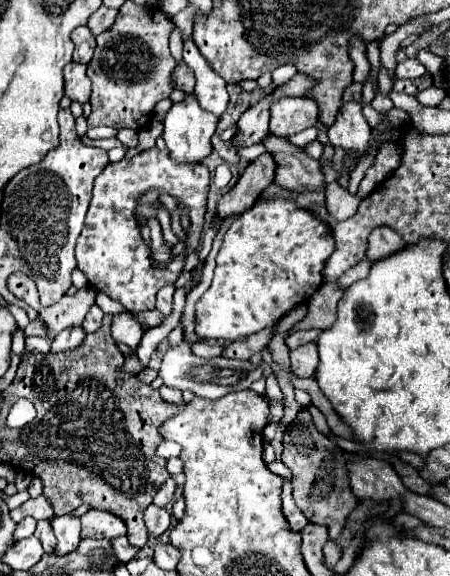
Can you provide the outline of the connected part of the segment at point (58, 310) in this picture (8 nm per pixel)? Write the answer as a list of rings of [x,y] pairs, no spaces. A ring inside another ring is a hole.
[[[85,286],[81,290],[77,290],[75,296],[63,296],[57,304],[43,308],[39,319],[30,322],[29,326],[25,328],[26,336],[33,336],[33,334],[53,334],[57,336],[61,328],[73,326],[73,324],[81,324],[85,314],[89,312],[89,308],[95,304],[95,290],[91,286]],[[42,324],[47,324],[44,329]]]

